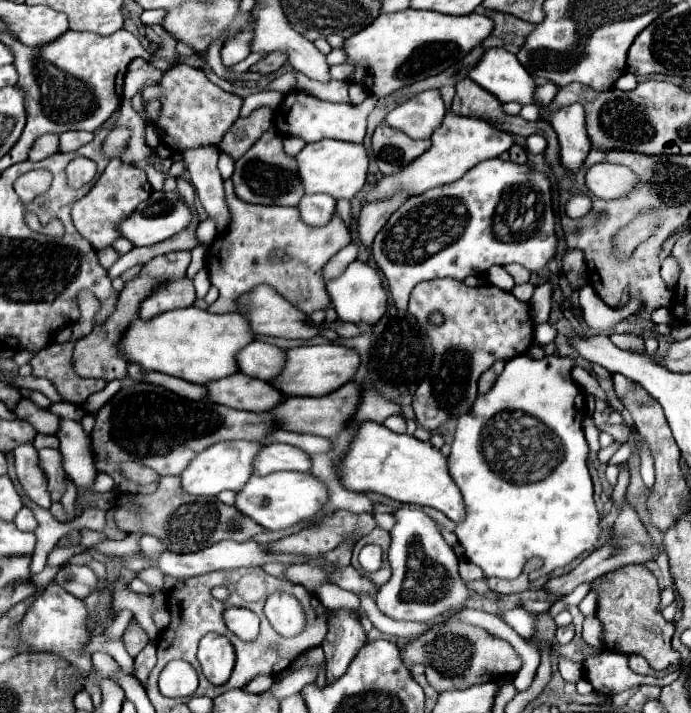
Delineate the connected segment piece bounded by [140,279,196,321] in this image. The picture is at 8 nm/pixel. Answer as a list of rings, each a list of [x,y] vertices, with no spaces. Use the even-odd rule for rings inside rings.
[[[180,279],[180,281],[170,281],[160,285],[140,307],[140,317],[142,319],[152,319],[164,311],[180,309],[180,307],[192,307],[196,299],[196,291],[190,279]]]

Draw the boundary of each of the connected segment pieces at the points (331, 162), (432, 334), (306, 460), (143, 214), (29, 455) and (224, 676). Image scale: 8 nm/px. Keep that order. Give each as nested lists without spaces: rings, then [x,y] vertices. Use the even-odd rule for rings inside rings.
[[[322,139],[316,143],[308,143],[298,153],[298,169],[304,183],[306,193],[328,193],[334,199],[352,201],[356,193],[366,183],[368,173],[368,151],[364,143],[346,143],[338,139]]]
[[[432,279],[432,281],[422,281],[412,289],[410,295],[410,305],[408,311],[418,319],[418,323],[426,329],[432,347],[434,347],[434,359],[432,365],[424,377],[424,381],[418,385],[412,407],[416,413],[416,421],[420,427],[428,431],[436,431],[440,423],[448,421],[450,417],[458,417],[470,409],[470,405],[476,399],[476,383],[480,375],[498,359],[510,359],[516,355],[522,355],[534,337],[534,327],[530,319],[530,307],[522,301],[518,301],[512,293],[502,291],[494,285],[480,285],[480,287],[468,287],[464,281],[454,281],[454,279]],[[430,313],[442,313],[444,323],[442,325],[432,325],[428,321]]]
[[[270,443],[258,453],[254,461],[254,475],[270,475],[274,471],[308,471],[310,467],[310,455],[302,449],[294,449],[292,445],[282,443]]]
[[[154,191],[150,195],[150,203],[142,203],[122,225],[120,231],[126,239],[130,239],[136,247],[144,247],[144,245],[154,245],[160,241],[170,239],[172,235],[180,233],[182,229],[188,229],[192,221],[192,211],[190,207],[184,203],[184,199],[178,193],[168,193],[168,191]]]
[[[18,445],[12,451],[18,457],[18,481],[24,489],[24,493],[40,507],[50,509],[50,495],[46,491],[46,475],[42,473],[40,465],[38,465],[38,451],[34,449],[34,445]]]
[[[208,633],[200,641],[197,658],[205,677],[214,685],[223,685],[231,676],[236,655],[233,645],[226,637]]]

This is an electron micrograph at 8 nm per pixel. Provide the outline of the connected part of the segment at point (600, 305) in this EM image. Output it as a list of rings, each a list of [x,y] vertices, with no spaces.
[[[590,285],[582,287],[578,295],[580,295],[580,309],[586,325],[597,331],[612,331],[620,321],[628,315],[636,314],[642,306],[641,301],[630,299],[621,308],[612,309],[598,297],[598,293]]]

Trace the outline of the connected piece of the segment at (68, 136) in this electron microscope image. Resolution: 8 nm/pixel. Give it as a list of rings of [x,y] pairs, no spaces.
[[[66,131],[60,135],[60,151],[76,151],[82,145],[90,143],[92,139],[94,135],[86,131]]]

